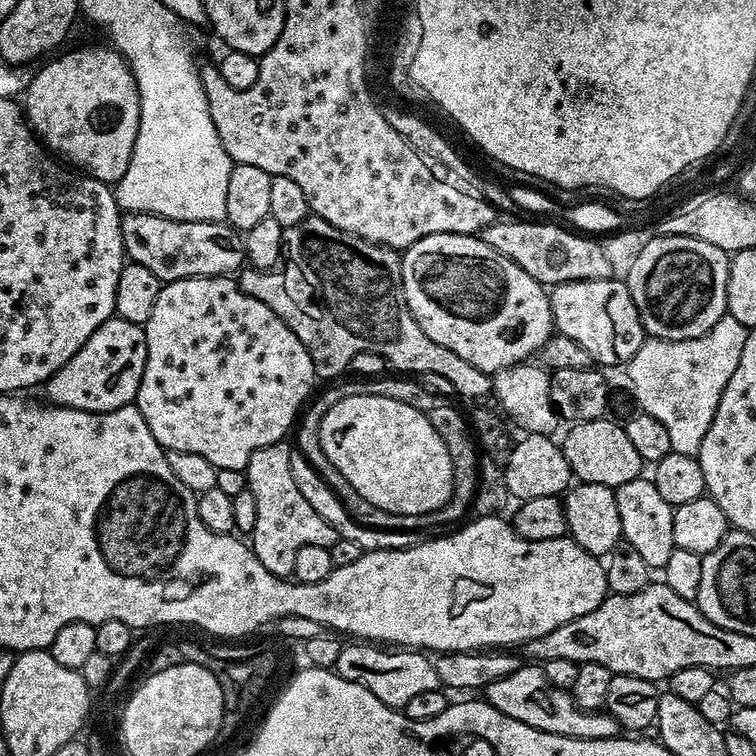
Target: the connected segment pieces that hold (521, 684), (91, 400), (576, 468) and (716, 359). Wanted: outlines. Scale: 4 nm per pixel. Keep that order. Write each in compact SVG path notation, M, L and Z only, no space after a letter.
M536 662L521 663L520 668L512 674L490 682L482 689L482 696L490 706L494 706L494 710L506 714L506 718L526 722L526 726L534 726L534 730L542 730L546 734L558 734L579 740L611 741L622 732L619 722L607 710L580 709L575 704L571 692L563 692L550 686L550 682L546 682L543 667Z
M113 315L107 320L46 382L47 399L62 408L109 412L133 403L142 382L142 370L146 366L146 334L143 327L134 322L126 322L121 316Z
M608 419L572 424L564 440L562 439L562 447L566 462L570 462L573 477L579 483L597 483L615 489L637 479L641 475L640 467L645 467L646 461L638 454L638 450L634 450L630 437L626 435L624 424L615 424Z
M725 315L706 334L698 338L685 340L653 340L646 338L642 346L638 346L638 354L630 358L626 365L628 380L632 383L632 392L636 395L639 411L650 414L666 426L673 452L699 457L702 438L706 438L706 430L710 430L710 422L714 418L714 410L718 410L718 402L726 382L730 382L730 374L738 367L738 358L742 358L742 346L746 346L748 329L738 322L738 318Z

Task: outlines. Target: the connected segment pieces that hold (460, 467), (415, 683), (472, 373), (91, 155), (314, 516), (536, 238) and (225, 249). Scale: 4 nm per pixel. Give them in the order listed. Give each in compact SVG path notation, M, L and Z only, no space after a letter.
M351 379L346 381L345 384L333 383L331 386L328 386L333 386L333 388L326 389L320 397L317 395L303 409L302 419L299 421L298 427L294 432L294 437L296 436L294 444L298 449L299 455L301 452L312 463L313 470L332 487L333 494L348 507L349 514L358 523L365 524L368 528L385 528L388 532L416 532L419 528L426 527L430 523L430 520L431 523L434 522L436 524L452 524L455 520L460 519L460 521L463 521L469 515L472 499L476 493L476 483L480 477L480 456L478 455L476 437L470 427L469 421L466 419L465 413L463 416L458 409L451 408L448 402L442 402L434 411L427 413L428 421L434 426L434 430L438 430L438 434L442 438L442 443L446 446L446 451L450 454L452 464L454 465L454 490L452 491L450 502L446 502L446 506L442 506L438 511L433 512L431 517L426 514L418 514L417 516L390 514L386 510L382 510L378 506L366 502L366 498L362 498L362 494L358 494L358 490L354 490L354 486L350 486L350 482L346 482L346 478L342 478L342 474L334 466L334 462L330 462L330 458L326 458L326 454L322 450L322 442L320 441L320 423L326 414L326 410L330 410L330 406L334 406L334 402L342 402L342 398L346 398L347 396L370 394L372 392L371 379Z
M372 642L345 643L334 671L346 678L346 682L358 682L358 686L370 690L374 698L397 710L403 710L406 702L411 702L416 695L441 687L435 663L423 651L389 650Z
M310 214L300 223L300 227L285 228L284 251L278 270L261 270L248 266L239 273L238 283L243 292L258 298L258 302L266 302L266 306L270 306L270 310L274 310L274 314L278 314L278 318L285 320L290 330L294 330L294 334L306 346L321 381L336 378L331 376L338 375L343 368L347 369L354 354L376 352L383 358L385 365L397 373L415 374L420 378L437 376L445 380L458 395L476 400L472 402L483 401L480 399L492 392L492 376L478 370L478 366L470 366L466 358L458 358L454 350L438 346L434 338L426 338L422 326L418 326L406 302L401 259L401 253L395 248L371 244L346 230L338 230L338 226L330 226L330 222L321 216Z
M112 46L76 48L59 56L29 79L22 96L26 119L57 157L103 184L115 185L130 166L140 126L140 91L131 66Z
M288 442L262 446L262 450L250 454L246 469L246 488L254 494L254 503L258 506L258 522L254 522L254 530L250 533L252 553L270 574L285 578L292 576L294 558L302 546L330 548L338 539L331 522L304 497L292 469L292 452L294 456L293 445Z
M497 218L490 226L480 229L478 233L480 240L486 242L486 246L492 247L493 250L498 250L498 254L510 258L510 262L522 266L522 270L526 270L530 278L534 278L545 286L555 286L575 280L606 280L613 275L612 260L608 257L607 250L596 241L599 239L588 234L581 234L568 226L559 228L556 224L535 224L537 222L535 219L524 219L528 220Z
M129 212L120 221L125 257L146 266L162 282L195 276L226 276L245 267L244 238L227 222L171 220L157 212Z

